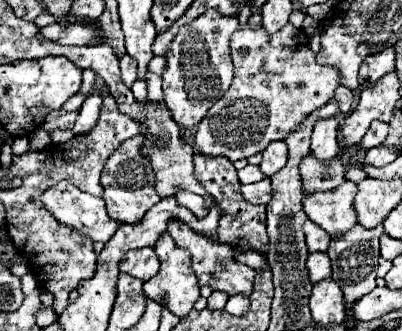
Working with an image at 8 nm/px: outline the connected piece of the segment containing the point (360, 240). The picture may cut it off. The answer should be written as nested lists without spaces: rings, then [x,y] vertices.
[[[355,224],[345,236],[331,238],[331,244],[327,250],[331,264],[333,264],[333,276],[331,278],[341,286],[347,306],[375,288],[377,262],[379,262],[379,236],[381,234],[383,234],[383,224],[379,224],[371,230],[361,228],[361,224]]]

